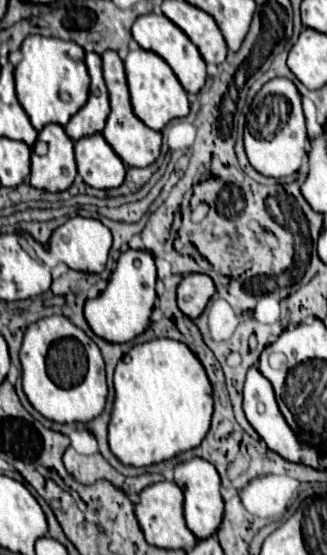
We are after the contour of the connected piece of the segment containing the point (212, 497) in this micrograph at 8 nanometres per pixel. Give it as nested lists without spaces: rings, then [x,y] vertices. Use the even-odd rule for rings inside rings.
[[[194,457],[188,461],[182,461],[174,467],[174,483],[182,489],[184,493],[184,519],[188,529],[194,533],[198,539],[206,539],[208,535],[216,533],[216,527],[220,525],[224,503],[220,495],[220,477],[216,467],[212,467],[206,459]]]

